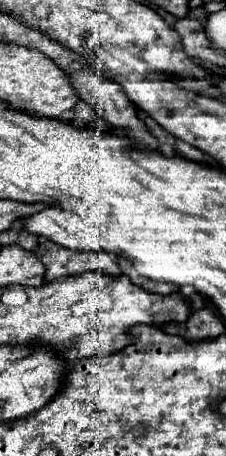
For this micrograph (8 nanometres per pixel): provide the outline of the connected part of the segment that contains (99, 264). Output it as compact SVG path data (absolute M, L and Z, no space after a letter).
M41 238L35 254L47 268L45 282L57 280L61 276L77 276L89 270L101 270L111 276L121 274L117 272L117 256L107 252L77 252Z

